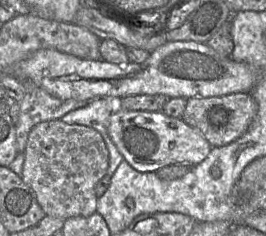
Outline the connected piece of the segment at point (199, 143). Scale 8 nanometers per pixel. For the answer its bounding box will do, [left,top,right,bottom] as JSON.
[108,110,212,172]

